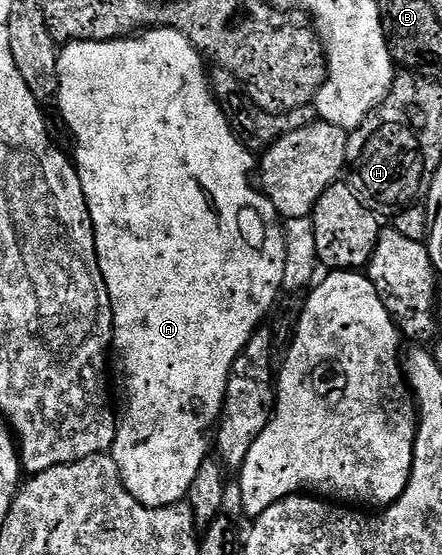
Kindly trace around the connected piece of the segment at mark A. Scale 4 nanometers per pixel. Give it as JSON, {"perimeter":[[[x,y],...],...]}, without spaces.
{"perimeter":[[[154,27],[149,31],[143,32],[141,35],[135,36],[133,39],[119,39],[117,41],[72,41],[63,44],[58,55],[57,101],[58,109],[62,112],[62,117],[66,120],[66,125],[70,128],[71,135],[74,136],[75,145],[74,153],[72,152],[72,160],[78,170],[78,178],[82,184],[84,199],[88,203],[88,211],[90,212],[92,227],[94,228],[94,238],[96,239],[98,266],[104,275],[104,283],[108,287],[108,295],[112,303],[112,315],[114,316],[112,353],[113,356],[118,356],[118,373],[122,376],[122,389],[126,392],[126,410],[120,413],[120,420],[117,422],[114,431],[112,456],[118,468],[120,479],[128,491],[128,495],[132,495],[132,499],[136,499],[144,507],[148,507],[149,509],[163,509],[169,505],[176,505],[187,500],[189,488],[192,486],[192,479],[196,477],[196,473],[200,470],[201,464],[208,458],[208,452],[206,452],[206,432],[209,429],[211,432],[219,420],[222,404],[226,398],[226,384],[230,378],[232,367],[236,363],[238,356],[244,351],[244,347],[252,339],[255,331],[271,316],[272,310],[279,300],[282,280],[284,279],[284,255],[286,254],[286,248],[284,247],[284,225],[277,211],[272,207],[270,200],[255,188],[255,186],[254,189],[250,186],[250,172],[253,169],[255,172],[256,169],[255,154],[251,153],[249,149],[245,149],[236,139],[236,135],[232,131],[232,127],[228,123],[224,111],[218,106],[218,100],[214,98],[213,89],[210,88],[207,62],[204,60],[202,54],[198,52],[198,49],[192,47],[192,43],[180,30],[169,27]]]}

